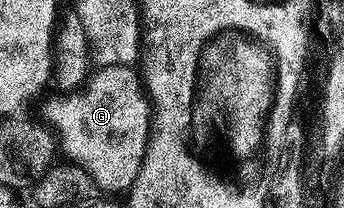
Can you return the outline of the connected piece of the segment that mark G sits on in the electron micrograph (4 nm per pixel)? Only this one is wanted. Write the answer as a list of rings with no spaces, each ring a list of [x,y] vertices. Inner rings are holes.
[[[135,66],[102,67],[91,72],[82,93],[60,98],[45,105],[43,116],[58,136],[59,150],[91,175],[101,192],[129,191],[138,169],[142,169],[148,136],[152,134],[154,110],[141,72]]]

